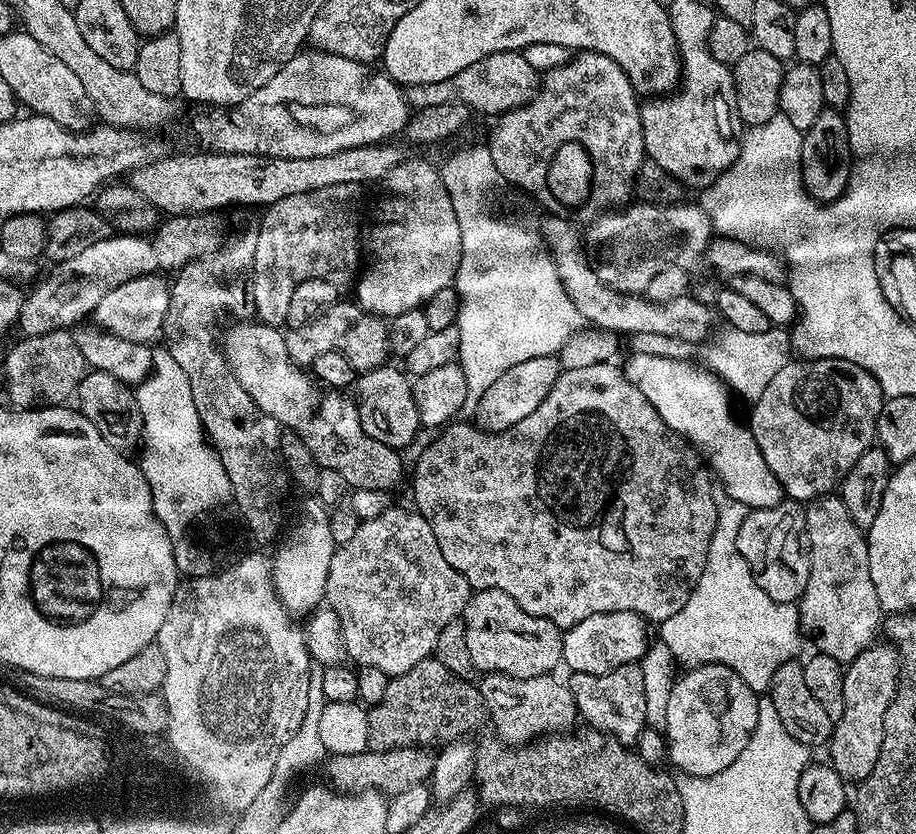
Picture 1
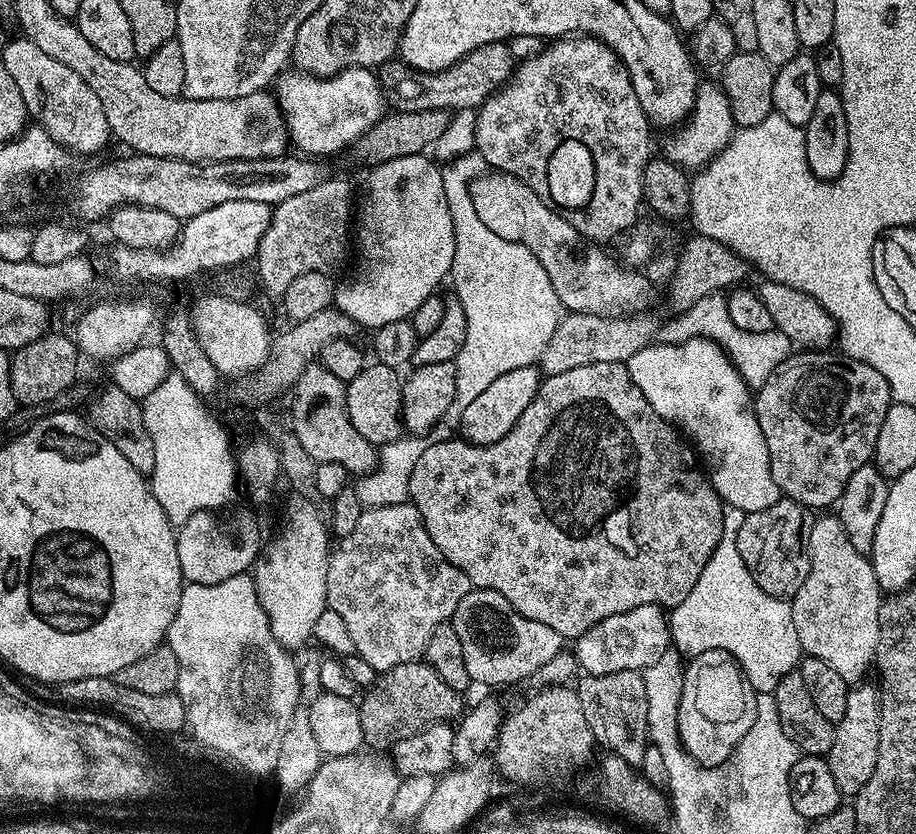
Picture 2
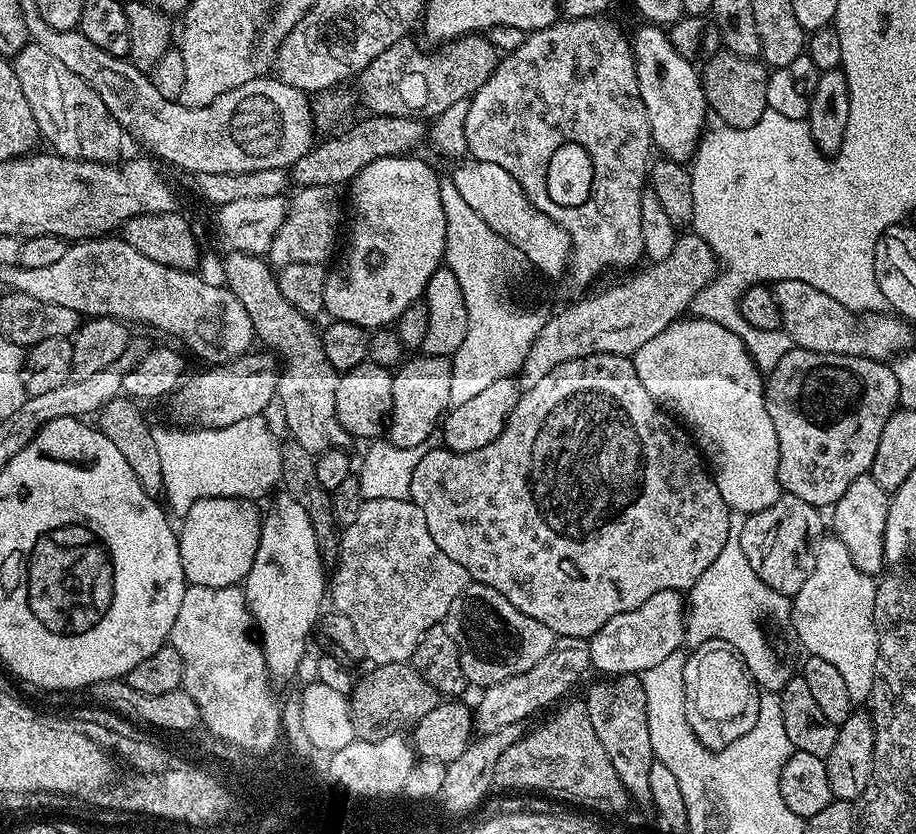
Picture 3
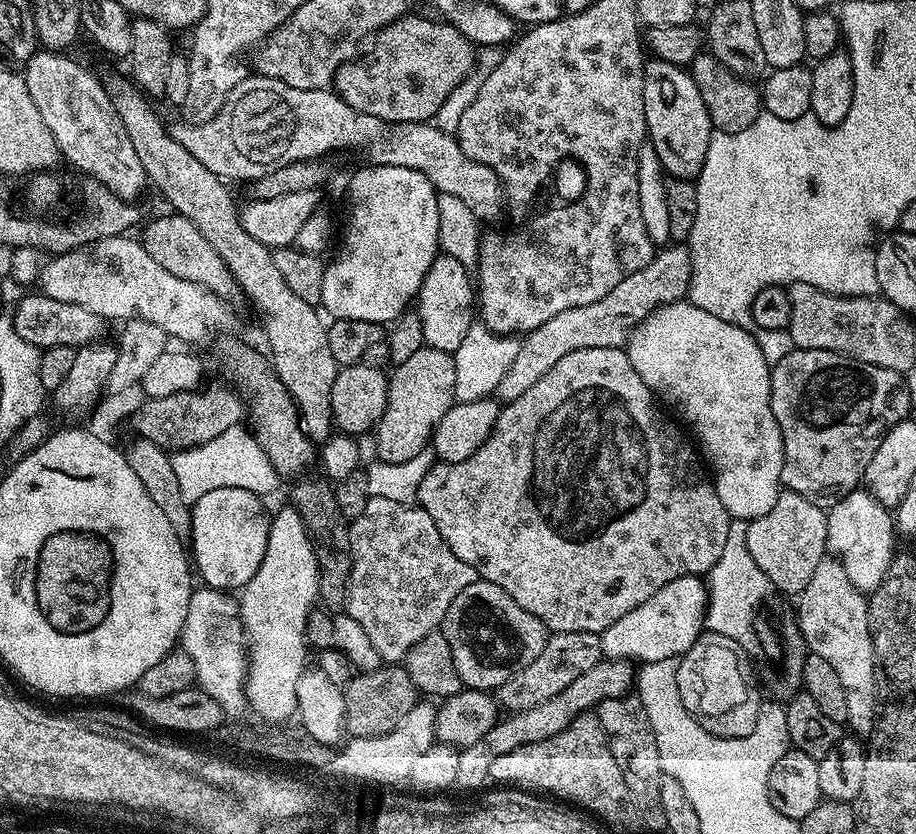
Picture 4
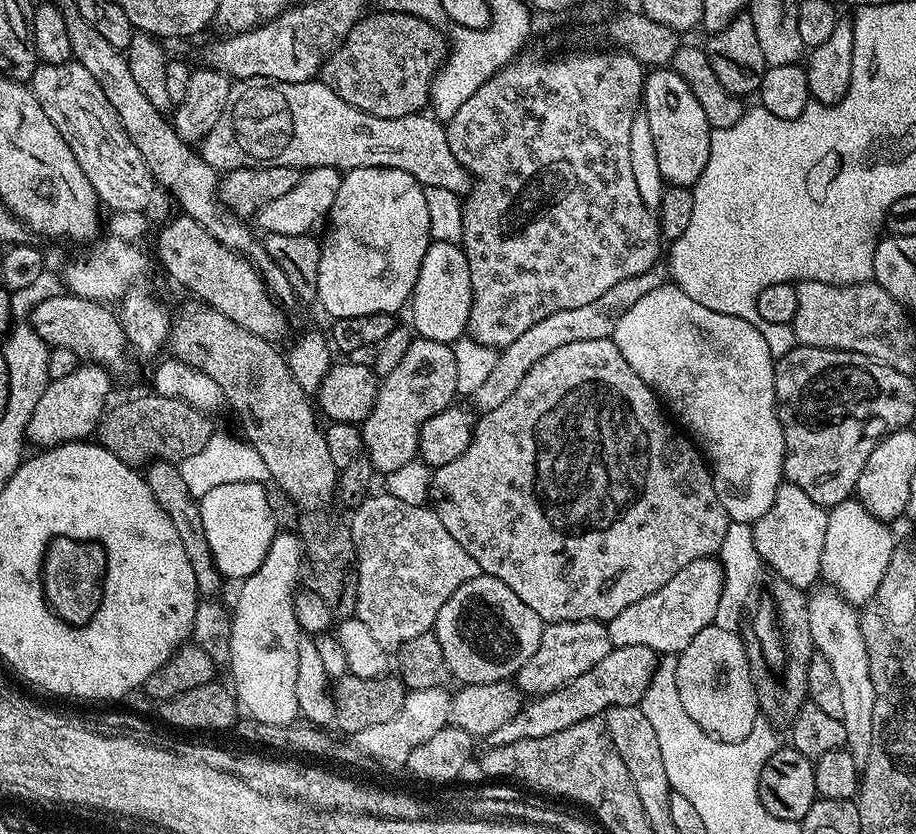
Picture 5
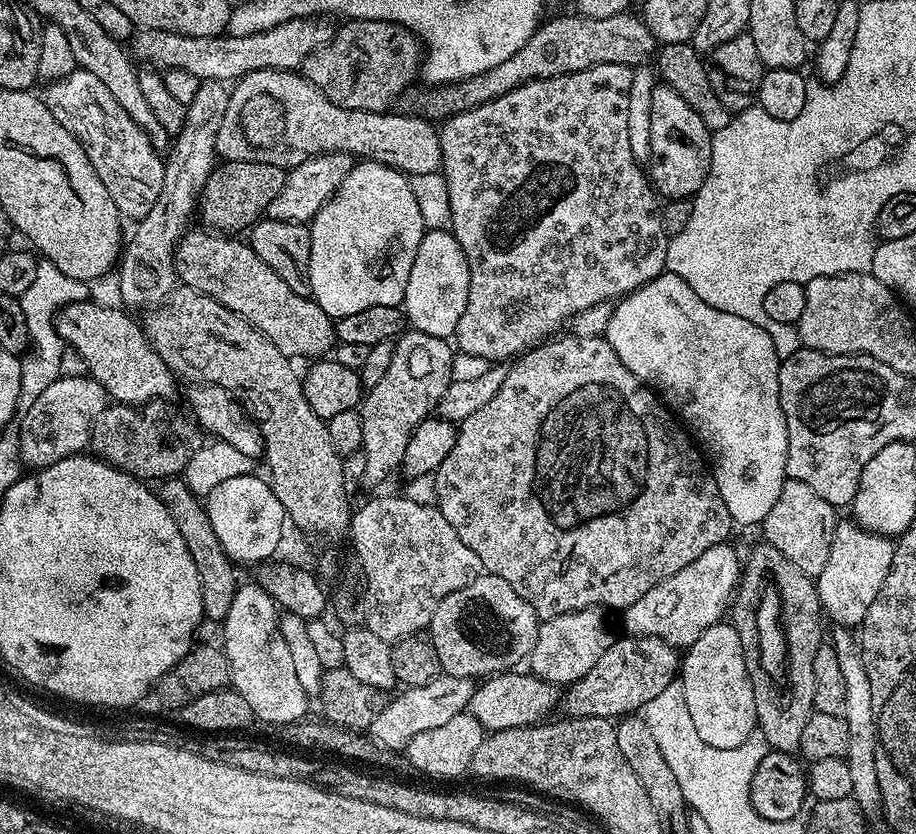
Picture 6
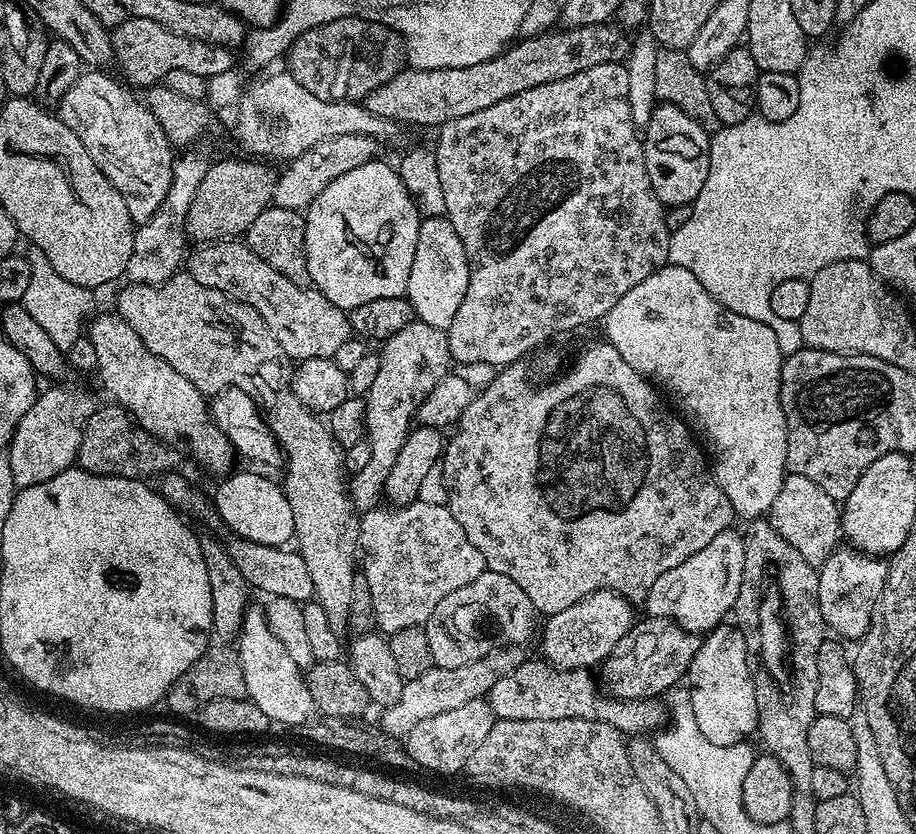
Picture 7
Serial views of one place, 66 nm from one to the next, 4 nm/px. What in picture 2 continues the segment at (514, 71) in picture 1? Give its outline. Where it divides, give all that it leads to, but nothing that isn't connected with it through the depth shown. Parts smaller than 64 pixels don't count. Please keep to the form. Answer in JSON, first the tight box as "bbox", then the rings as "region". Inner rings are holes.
{"bbox":[378,43,514,111],"region":[[[507,43],[483,44],[457,64],[441,72],[416,72],[403,62],[389,62],[379,69],[378,79],[387,103],[395,111],[479,109],[499,88],[512,79],[514,61]]]}

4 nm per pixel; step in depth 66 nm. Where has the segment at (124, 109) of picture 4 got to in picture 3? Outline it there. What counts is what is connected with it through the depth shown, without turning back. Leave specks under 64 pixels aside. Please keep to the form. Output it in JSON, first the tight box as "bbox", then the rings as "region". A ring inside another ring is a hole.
{"bbox":[223,251,350,454],"region":[[[229,251],[228,257],[224,260],[224,280],[223,283],[232,291],[234,298],[246,306],[246,314],[250,314],[252,331],[255,339],[260,340],[265,349],[271,350],[282,361],[282,371],[276,387],[278,405],[284,411],[284,424],[288,427],[291,439],[302,450],[313,454],[319,454],[331,448],[347,449],[350,443],[348,431],[338,422],[336,411],[334,410],[334,394],[338,394],[338,382],[341,373],[330,366],[330,358],[326,358],[326,350],[320,341],[321,333],[316,332],[316,328],[311,319],[305,316],[302,310],[298,310],[286,300],[282,290],[278,290],[276,281],[277,273],[273,265],[264,256],[251,256],[248,252]]]}

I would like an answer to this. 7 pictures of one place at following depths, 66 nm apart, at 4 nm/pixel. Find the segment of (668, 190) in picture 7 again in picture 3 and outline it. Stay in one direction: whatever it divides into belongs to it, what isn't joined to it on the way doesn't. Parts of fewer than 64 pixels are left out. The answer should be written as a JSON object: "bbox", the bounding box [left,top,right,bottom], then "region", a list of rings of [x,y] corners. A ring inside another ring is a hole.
{"bbox":[630,22,710,165],"region":[[[647,22],[639,26],[641,28],[631,33],[630,39],[636,59],[638,90],[646,106],[646,118],[650,122],[655,151],[660,152],[663,159],[687,165],[695,156],[696,148],[706,131],[704,119],[710,116],[697,65],[678,54],[663,27]]]}

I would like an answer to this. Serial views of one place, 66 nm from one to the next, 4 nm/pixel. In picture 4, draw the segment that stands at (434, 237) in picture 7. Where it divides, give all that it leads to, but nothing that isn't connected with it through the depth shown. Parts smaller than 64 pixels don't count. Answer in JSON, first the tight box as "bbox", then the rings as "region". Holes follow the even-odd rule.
{"bbox":[414,255,474,354],"region":[[[436,255],[430,270],[426,270],[426,278],[422,278],[414,308],[420,313],[425,345],[454,354],[474,323],[474,280],[466,265],[458,262],[458,258]]]}

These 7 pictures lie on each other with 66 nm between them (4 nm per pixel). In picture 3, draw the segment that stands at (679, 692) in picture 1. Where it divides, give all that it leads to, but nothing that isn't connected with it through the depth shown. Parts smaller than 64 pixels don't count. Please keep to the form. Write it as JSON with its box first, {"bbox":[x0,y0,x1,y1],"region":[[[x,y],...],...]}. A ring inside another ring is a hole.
{"bbox":[684,640,758,750],"region":[[[708,640],[688,652],[684,667],[684,693],[688,725],[707,748],[719,750],[730,746],[730,742],[742,738],[742,734],[758,722],[758,685],[740,655],[721,640]]]}

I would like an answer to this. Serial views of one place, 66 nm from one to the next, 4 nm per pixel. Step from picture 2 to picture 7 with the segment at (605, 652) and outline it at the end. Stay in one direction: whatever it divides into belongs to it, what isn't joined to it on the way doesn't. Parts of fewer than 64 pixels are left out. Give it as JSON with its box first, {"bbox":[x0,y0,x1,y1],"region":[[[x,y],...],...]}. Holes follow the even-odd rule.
{"bbox":[642,529,745,634],"region":[[[737,529],[722,531],[696,554],[674,566],[648,588],[648,596],[642,602],[648,616],[671,620],[687,632],[706,634],[716,628],[732,611],[742,584],[745,544]]]}

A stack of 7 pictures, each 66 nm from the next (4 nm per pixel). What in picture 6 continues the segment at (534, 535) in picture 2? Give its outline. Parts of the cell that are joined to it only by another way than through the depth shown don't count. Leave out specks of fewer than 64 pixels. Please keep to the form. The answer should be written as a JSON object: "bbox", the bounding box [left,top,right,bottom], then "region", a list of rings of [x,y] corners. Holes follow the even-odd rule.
{"bbox":[434,334,730,620],"region":[[[560,334],[529,348],[508,368],[506,384],[502,385],[498,394],[490,398],[482,410],[474,410],[470,418],[460,421],[456,429],[454,450],[446,454],[446,462],[442,462],[442,466],[436,469],[434,477],[435,507],[440,509],[446,522],[450,522],[450,526],[458,530],[458,538],[462,538],[462,542],[466,542],[466,546],[478,554],[478,562],[482,562],[484,572],[502,578],[502,582],[510,582],[510,586],[514,586],[514,590],[518,590],[518,594],[522,594],[522,598],[534,606],[541,620],[583,608],[623,610],[634,606],[634,602],[638,602],[646,590],[654,590],[654,586],[658,586],[663,579],[678,573],[678,570],[694,562],[710,547],[729,539],[730,521],[726,502],[722,502],[722,494],[718,494],[718,486],[712,479],[701,449],[694,443],[693,437],[677,423],[673,413],[662,403],[661,397],[637,376],[630,374],[626,366],[622,366],[622,358],[614,354],[604,336]]]}

